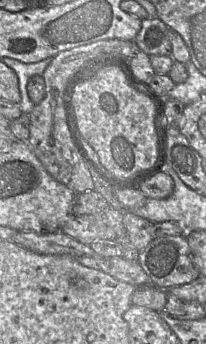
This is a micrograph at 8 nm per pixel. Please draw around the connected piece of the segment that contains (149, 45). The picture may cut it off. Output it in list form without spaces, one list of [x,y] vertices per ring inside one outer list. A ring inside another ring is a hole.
[[[159,18],[142,20],[135,43],[148,55],[171,56],[170,28]]]

